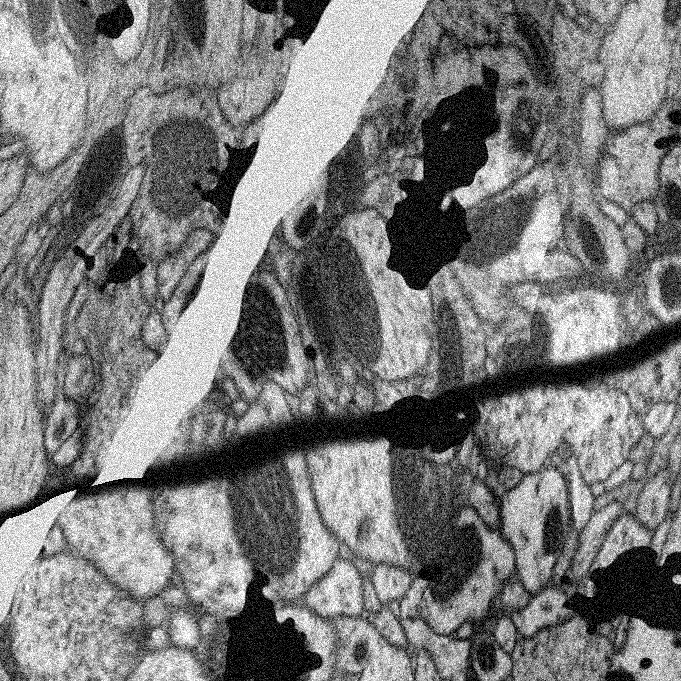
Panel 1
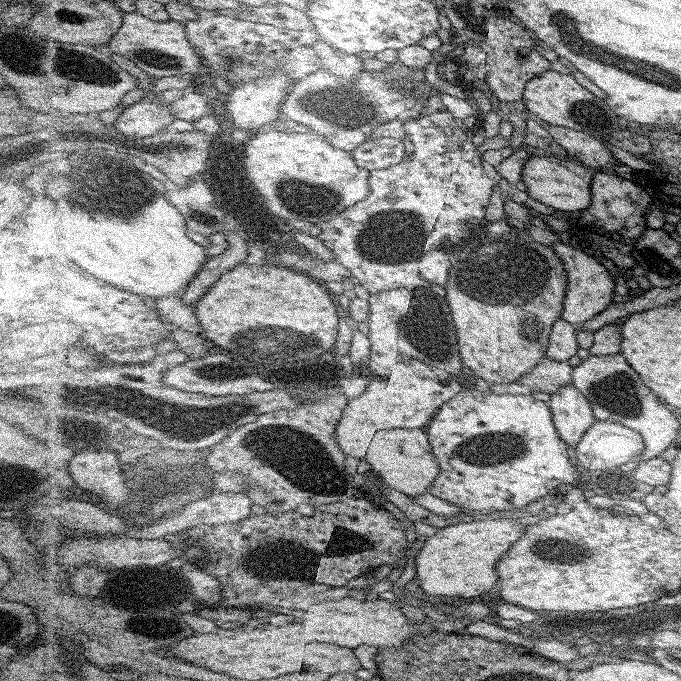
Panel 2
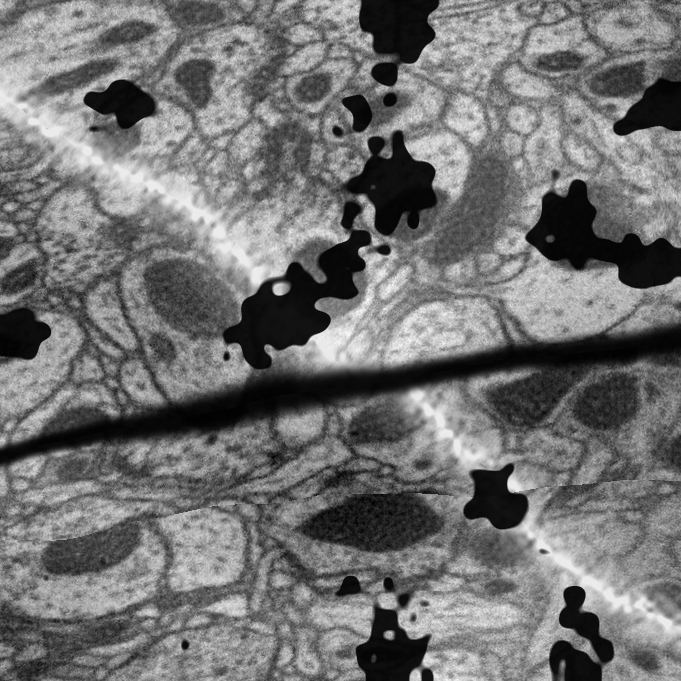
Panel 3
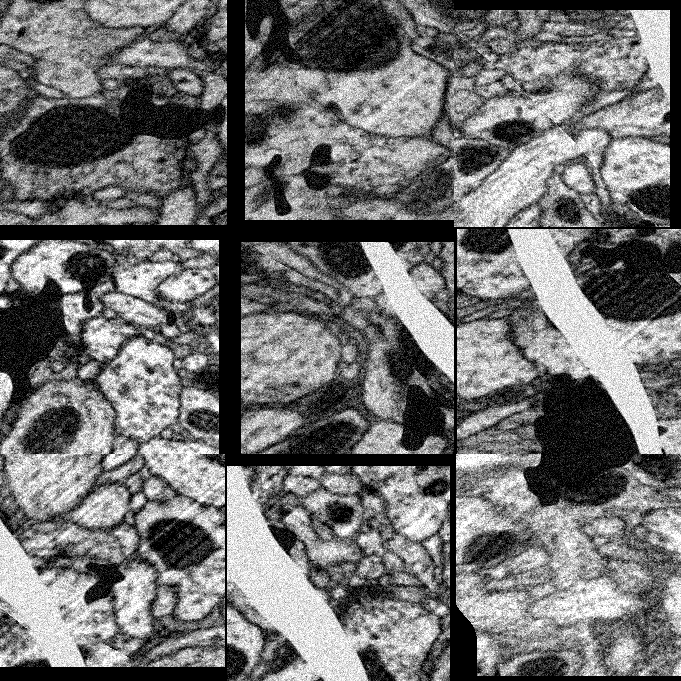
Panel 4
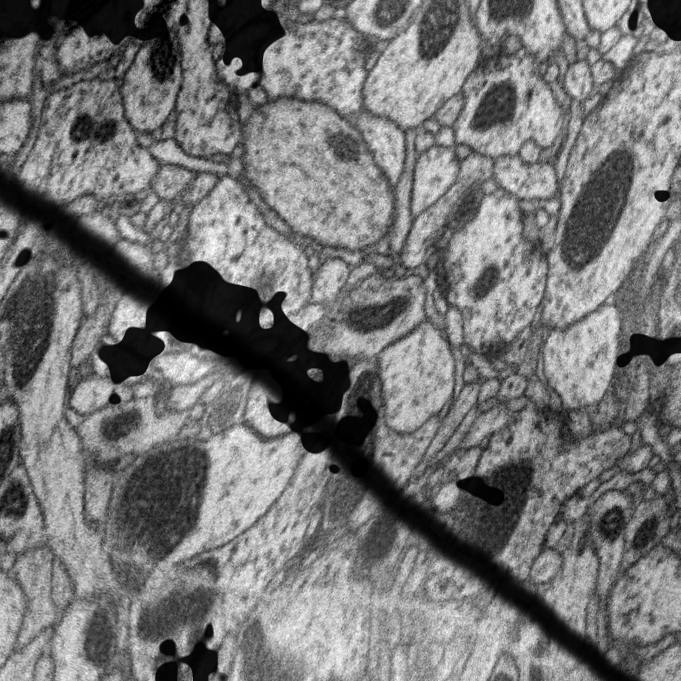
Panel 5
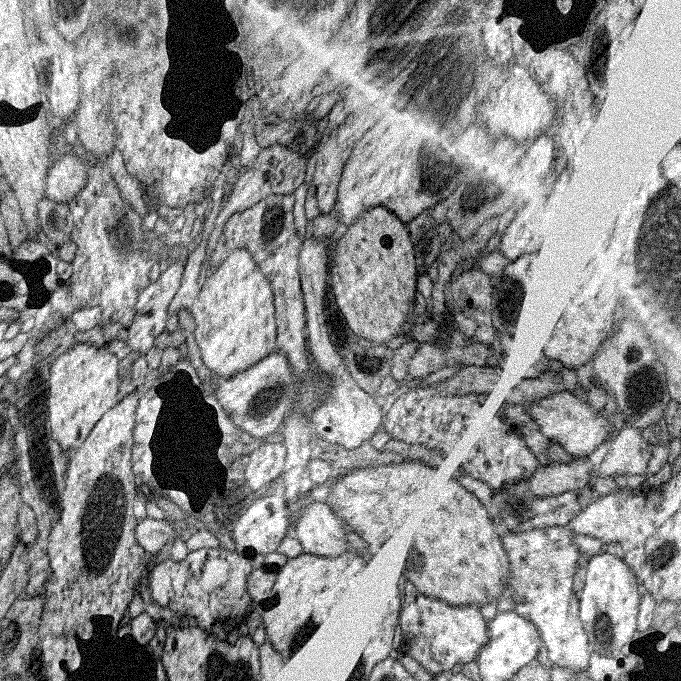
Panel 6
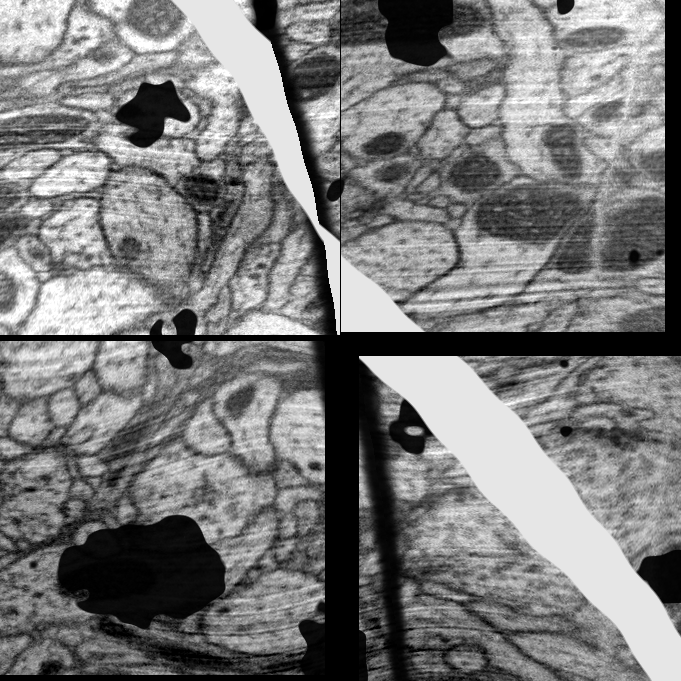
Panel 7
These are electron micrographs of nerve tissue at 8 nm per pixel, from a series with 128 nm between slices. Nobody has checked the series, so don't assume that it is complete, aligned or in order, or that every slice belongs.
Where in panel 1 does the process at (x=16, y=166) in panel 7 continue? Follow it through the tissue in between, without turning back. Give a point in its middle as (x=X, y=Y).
(x=588, y=545)

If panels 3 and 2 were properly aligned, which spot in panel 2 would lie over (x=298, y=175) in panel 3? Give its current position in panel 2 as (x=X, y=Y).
(x=422, y=163)

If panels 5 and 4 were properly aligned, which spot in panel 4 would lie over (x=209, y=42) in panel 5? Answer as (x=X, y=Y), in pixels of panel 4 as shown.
(x=121, y=302)

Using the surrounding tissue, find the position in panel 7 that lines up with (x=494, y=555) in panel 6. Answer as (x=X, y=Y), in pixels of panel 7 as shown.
(x=157, y=195)

